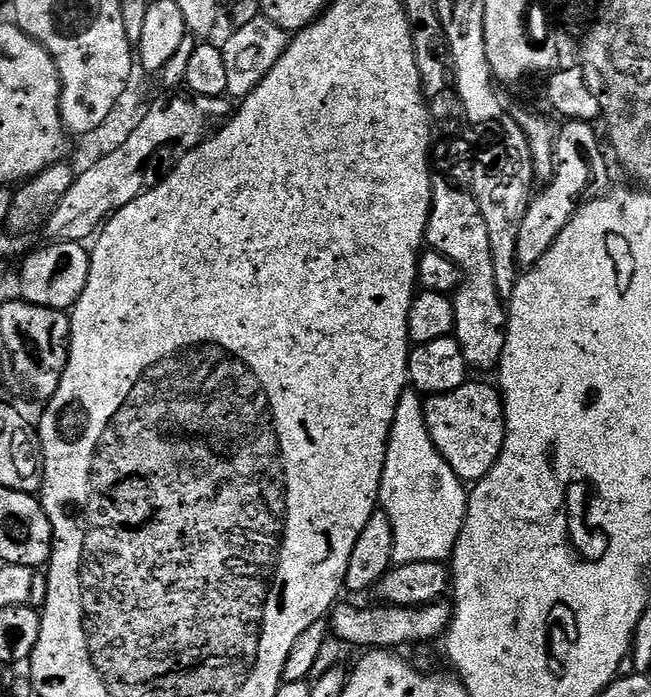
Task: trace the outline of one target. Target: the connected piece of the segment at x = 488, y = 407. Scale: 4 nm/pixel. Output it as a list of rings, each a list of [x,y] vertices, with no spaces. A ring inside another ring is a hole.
[[[466,382],[458,390],[429,395],[424,400],[424,417],[430,438],[444,461],[463,482],[480,480],[498,462],[504,449],[506,422],[504,397],[499,387]]]

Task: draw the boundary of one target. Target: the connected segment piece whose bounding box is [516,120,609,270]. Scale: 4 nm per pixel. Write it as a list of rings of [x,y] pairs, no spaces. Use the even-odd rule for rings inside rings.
[[[573,120],[559,129],[556,138],[556,175],[535,193],[532,203],[522,218],[522,230],[518,234],[516,262],[521,269],[532,268],[550,250],[552,243],[562,234],[562,230],[572,221],[577,208],[585,203],[588,191],[600,194],[609,187],[608,164],[604,161],[604,152],[596,141],[596,132],[591,123]]]

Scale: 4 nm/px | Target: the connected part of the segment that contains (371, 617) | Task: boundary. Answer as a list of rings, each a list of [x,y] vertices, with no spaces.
[[[340,602],[330,613],[330,632],[353,649],[400,650],[403,644],[424,644],[439,636],[441,639],[452,625],[452,610],[453,605],[448,602],[427,604],[421,608],[371,606],[362,610],[355,609],[347,602]]]

